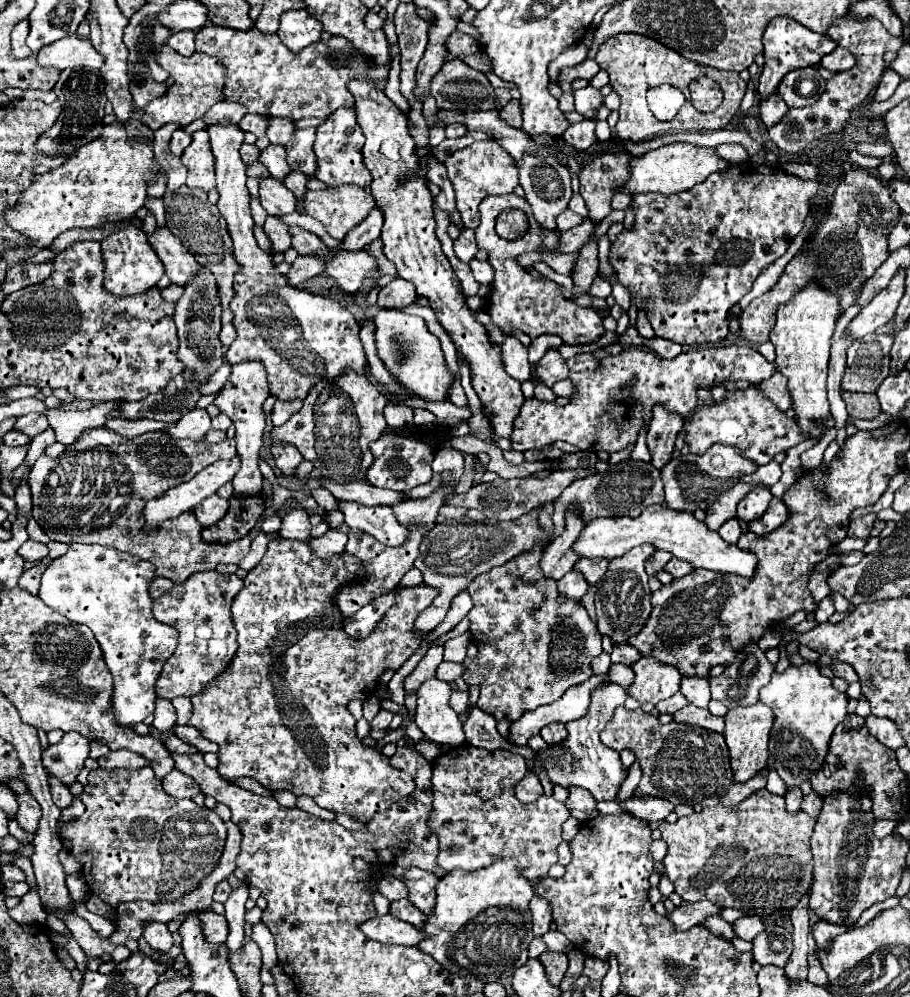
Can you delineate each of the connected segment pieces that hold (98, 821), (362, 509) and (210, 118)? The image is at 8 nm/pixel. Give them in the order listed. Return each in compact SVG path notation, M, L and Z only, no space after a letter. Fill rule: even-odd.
M150 766L138 770L92 770L90 782L82 792L82 802L86 804L86 812L80 818L64 824L58 822L58 838L64 850L82 864L82 876L90 892L114 910L118 904L132 900L176 902L196 890L220 862L226 840L222 818L194 800L180 800L166 794Z
M342 502L340 504L340 512L346 516L346 524L350 528L358 528L358 530L374 536L378 542L382 542L386 546L402 546L408 540L408 530L402 528L394 520L394 514L392 514L392 508L390 506L374 506L374 508L368 508L368 506L362 506L358 502Z
M222 100L220 104L216 104L202 120L210 126L210 124L238 124L244 116L244 108L240 108L238 104L234 102L228 102L228 100Z

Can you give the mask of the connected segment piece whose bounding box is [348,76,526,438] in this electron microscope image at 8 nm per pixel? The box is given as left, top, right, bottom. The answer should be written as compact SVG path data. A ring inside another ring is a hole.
M370 76L366 80L350 80L348 90L356 100L358 124L366 136L362 154L366 168L374 178L370 186L372 196L384 214L382 242L386 258L396 266L398 276L410 280L416 286L418 296L426 296L430 300L430 308L434 310L438 322L452 336L458 352L462 352L472 368L472 388L482 400L482 408L490 414L488 420L494 428L494 434L510 438L510 432L514 432L518 408L522 408L526 398L520 390L520 382L506 374L500 358L500 346L490 344L486 328L476 322L468 310L460 282L440 248L440 240L434 234L434 196L428 190L428 178L418 176L420 164L418 156L414 154L416 142L408 132L408 116L384 94L384 90L374 88L374 80L370 80Z

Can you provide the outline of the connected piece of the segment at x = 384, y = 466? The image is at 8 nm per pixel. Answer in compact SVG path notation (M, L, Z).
M384 430L382 438L370 444L370 450L374 452L374 464L366 472L366 480L378 488L390 488L398 492L408 492L414 486L426 484L432 478L432 460L434 452L440 446L440 440L430 434L430 436L420 436L420 438L408 438L404 432L398 430Z

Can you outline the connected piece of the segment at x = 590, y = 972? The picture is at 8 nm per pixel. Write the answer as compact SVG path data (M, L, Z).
M588 956L586 962L584 962L584 974L590 978L590 980L602 980L608 972L608 962L606 960L598 960L598 958L592 958Z

